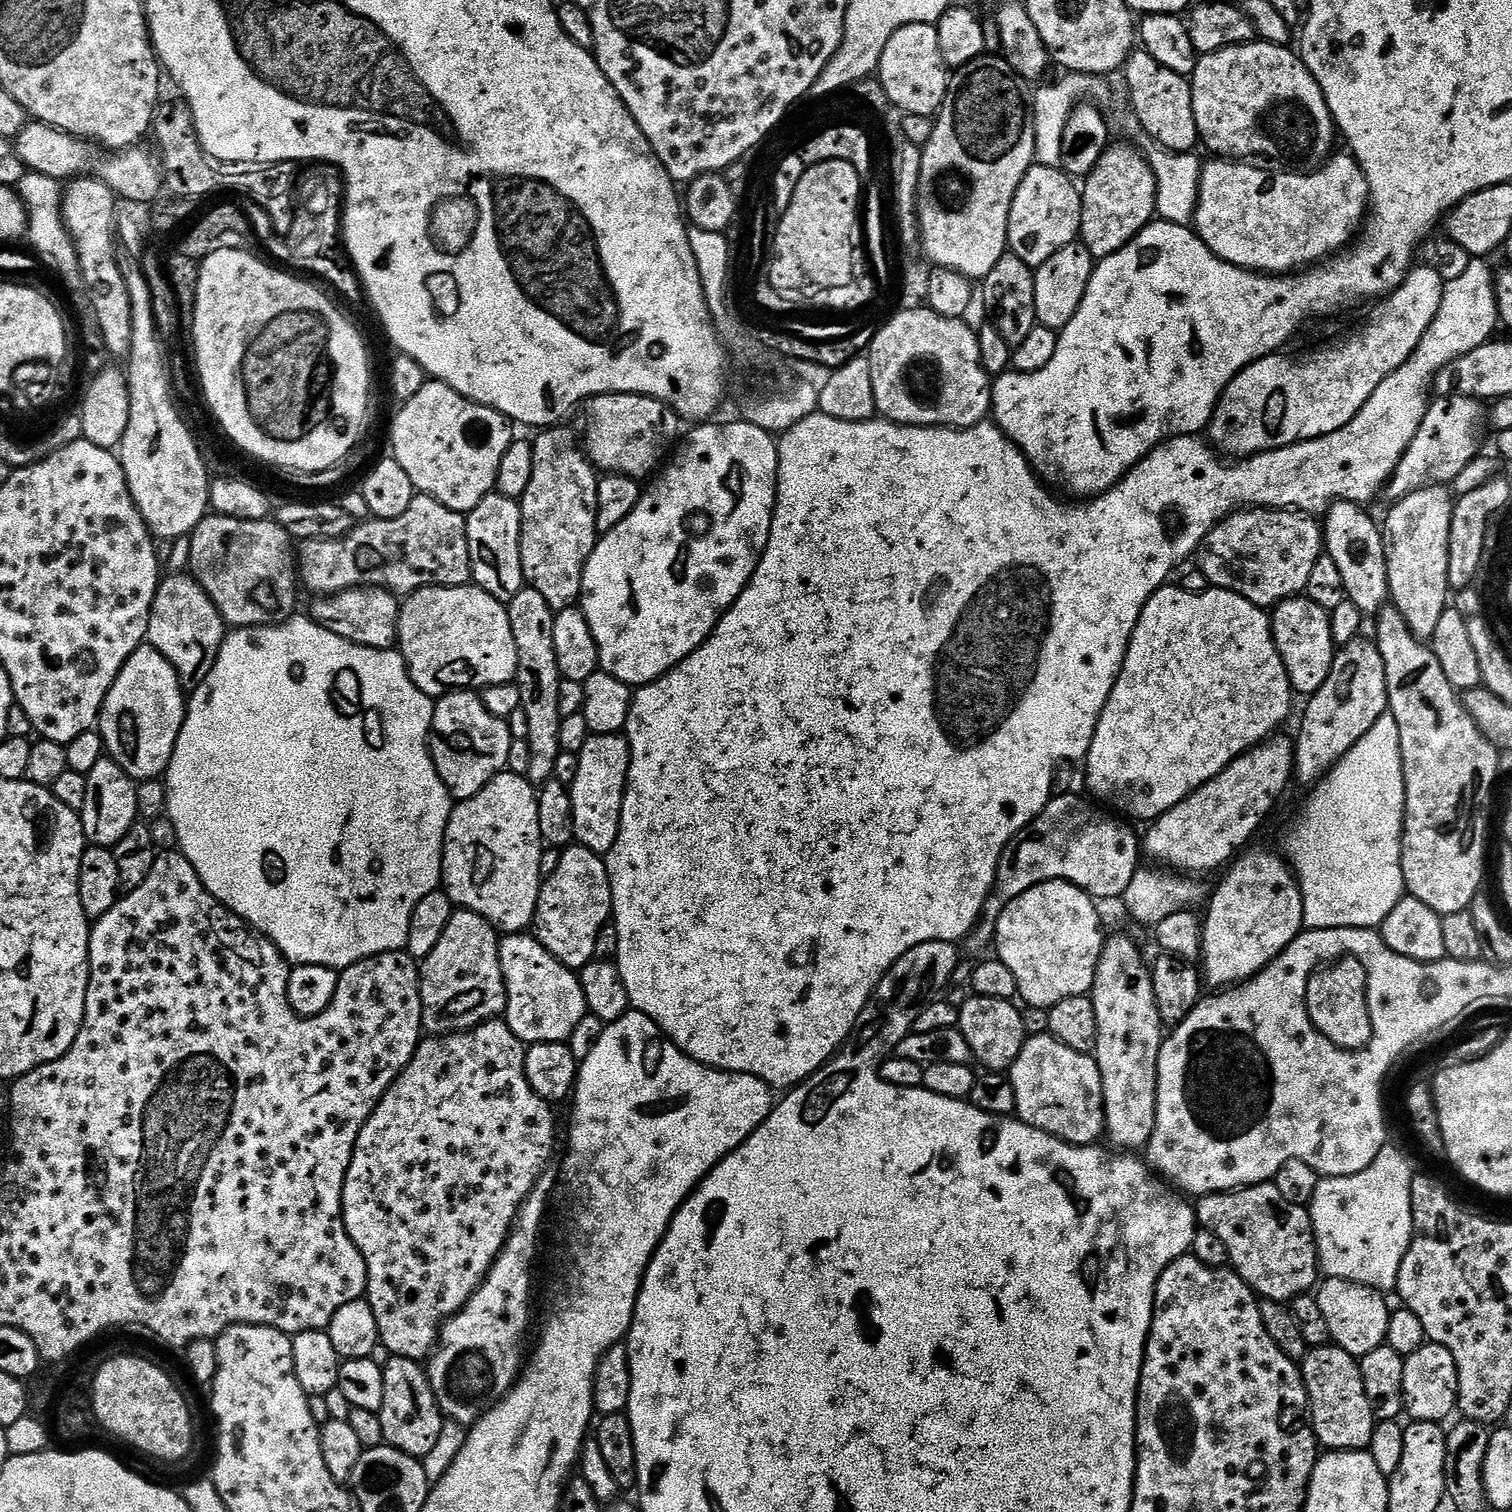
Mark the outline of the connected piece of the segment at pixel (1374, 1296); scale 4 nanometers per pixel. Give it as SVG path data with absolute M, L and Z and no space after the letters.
M1331 1278L1319 1285L1320 1292L1315 1293L1318 1306L1322 1306L1322 1314L1326 1317L1326 1326L1330 1326L1330 1340L1335 1347L1346 1350L1351 1356L1361 1357L1370 1354L1378 1345L1388 1339L1388 1318L1390 1307L1385 1293L1376 1289L1352 1282L1350 1280L1333 1280Z

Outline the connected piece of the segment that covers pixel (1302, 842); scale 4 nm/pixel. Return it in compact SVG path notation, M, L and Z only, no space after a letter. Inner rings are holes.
M1390 714L1378 718L1378 722L1374 722L1374 726L1370 726L1368 733L1341 760L1337 761L1321 780L1316 781L1309 792L1312 793L1305 798L1304 805L1301 806L1300 813L1297 814L1296 821L1293 822L1292 829L1289 830L1288 837L1284 840L1285 846L1288 847L1286 859L1295 873L1296 883L1300 885L1302 906L1304 907L1304 928L1379 929L1386 914L1390 914L1390 910L1394 910L1394 906L1398 906L1398 902L1403 900L1406 895L1402 862L1400 861L1400 847L1404 841L1404 767L1402 766L1402 738L1398 738L1398 722L1394 722L1394 718ZM1348 816L1376 816L1374 818L1376 822L1368 828L1360 828L1360 826L1354 826L1352 822L1348 822Z

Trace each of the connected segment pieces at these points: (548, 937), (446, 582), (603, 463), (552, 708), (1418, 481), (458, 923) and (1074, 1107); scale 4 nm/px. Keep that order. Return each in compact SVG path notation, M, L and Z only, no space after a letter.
M578 842L565 847L560 852L560 860L554 866L554 870L543 877L540 886L534 921L534 935L540 945L551 956L561 960L567 968L573 970L585 968L596 956L598 930L602 930L602 926L609 923L611 915L612 887L605 857L599 852L591 852L590 849L584 848Z
M417 494L406 514L398 514L398 518L369 518L357 523L348 535L340 536L337 540L318 538L303 541L298 548L298 576L303 587L305 584L310 591L316 592L312 594L317 597L344 592L348 588L384 588L397 594L411 594L419 588L463 588L472 580L465 513L455 512L434 498Z
M607 392L592 397L587 401L587 408L582 447L588 454L588 461L604 474L618 472L623 476L633 476L639 481L643 481L644 476L651 477L661 467L662 461L681 435L681 417L665 401L656 400L653 396Z
M525 587L516 597L507 601L510 630L514 630L514 646L518 650L518 670L514 683L520 687L520 706L524 708L530 732L530 766L527 779L539 786L553 779L555 762L561 752L559 726L561 714L558 710L558 686L561 682L558 658L554 654L554 618L556 612L538 594L538 590Z
M1453 394L1435 397L1429 403L1426 417L1418 426L1406 454L1399 460L1395 474L1385 485L1385 497L1395 502L1422 487L1453 483L1469 462L1481 453L1487 420L1488 414L1483 403L1471 396Z
M453 911L438 946L419 965L422 1028L428 1034L451 1034L500 1018L508 1007L508 995L500 961L497 929L486 918L473 912Z
M1051 1034L1028 1036L1018 1058L1012 1063L1010 1075L1014 1112L1025 1124L1049 1132L1068 1144L1096 1144L1099 1136L1105 1135L1102 1074L1096 1065L1095 1055L1070 1050L1070 1046L1058 1042Z

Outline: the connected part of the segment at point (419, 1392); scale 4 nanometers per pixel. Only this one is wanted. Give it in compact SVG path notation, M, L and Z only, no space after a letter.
M391 1355L388 1360L383 1365L383 1404L376 1414L380 1422L381 1439L393 1448L422 1460L434 1449L445 1417L429 1386L427 1371L417 1361L404 1356Z

